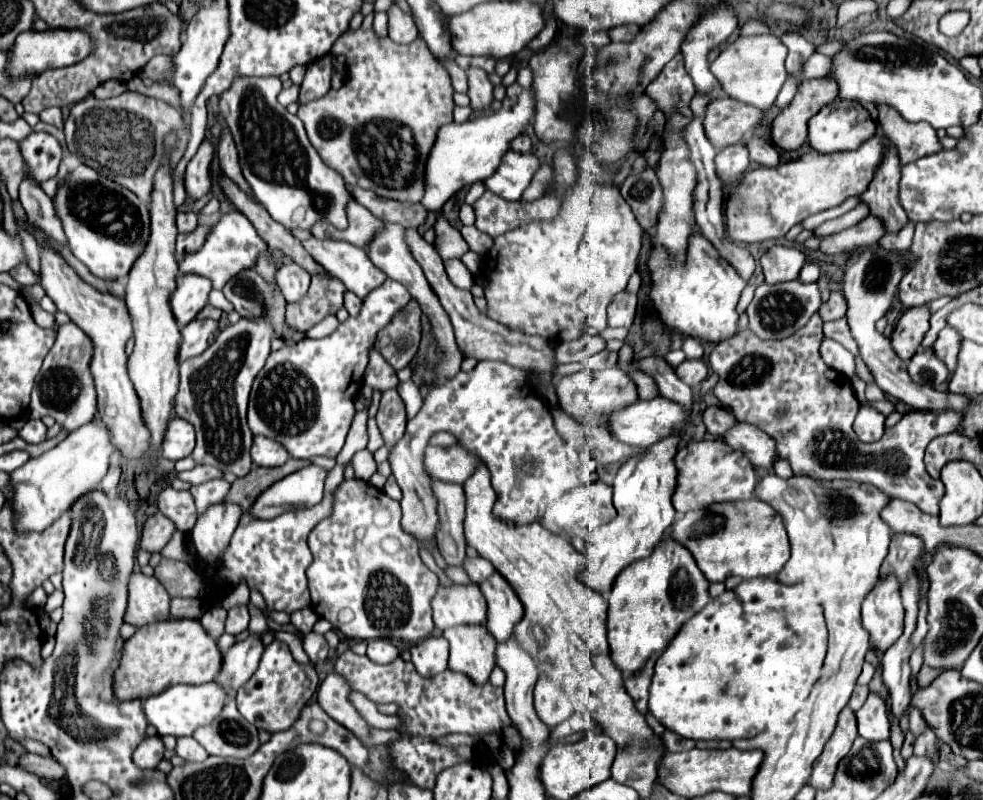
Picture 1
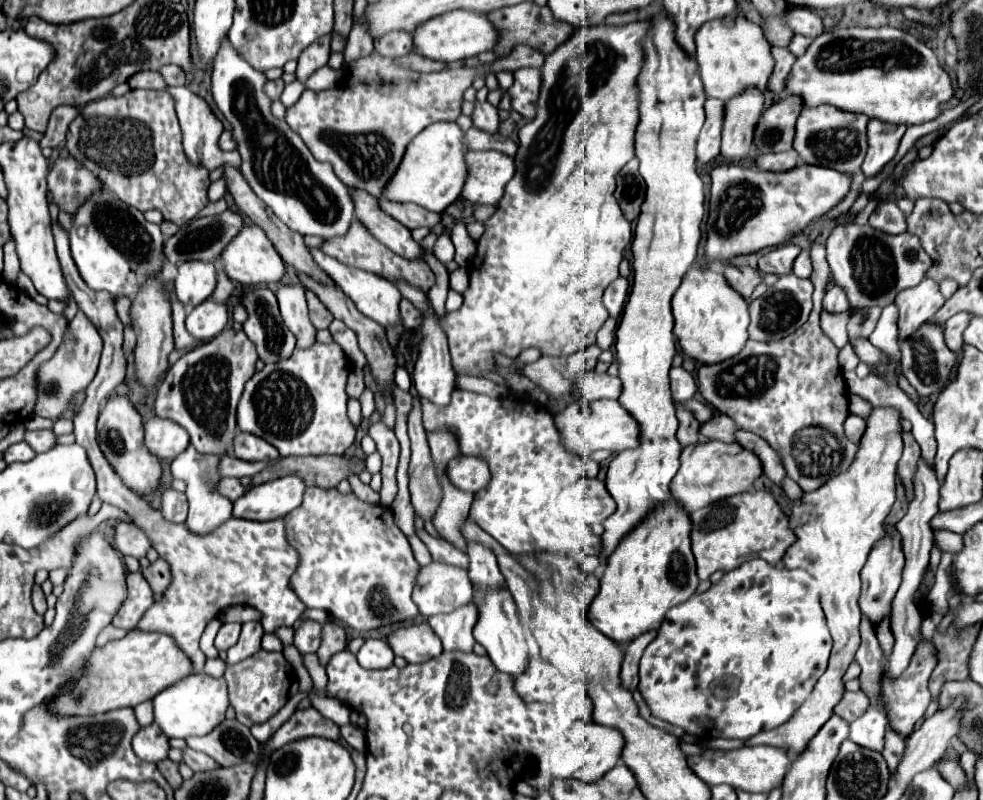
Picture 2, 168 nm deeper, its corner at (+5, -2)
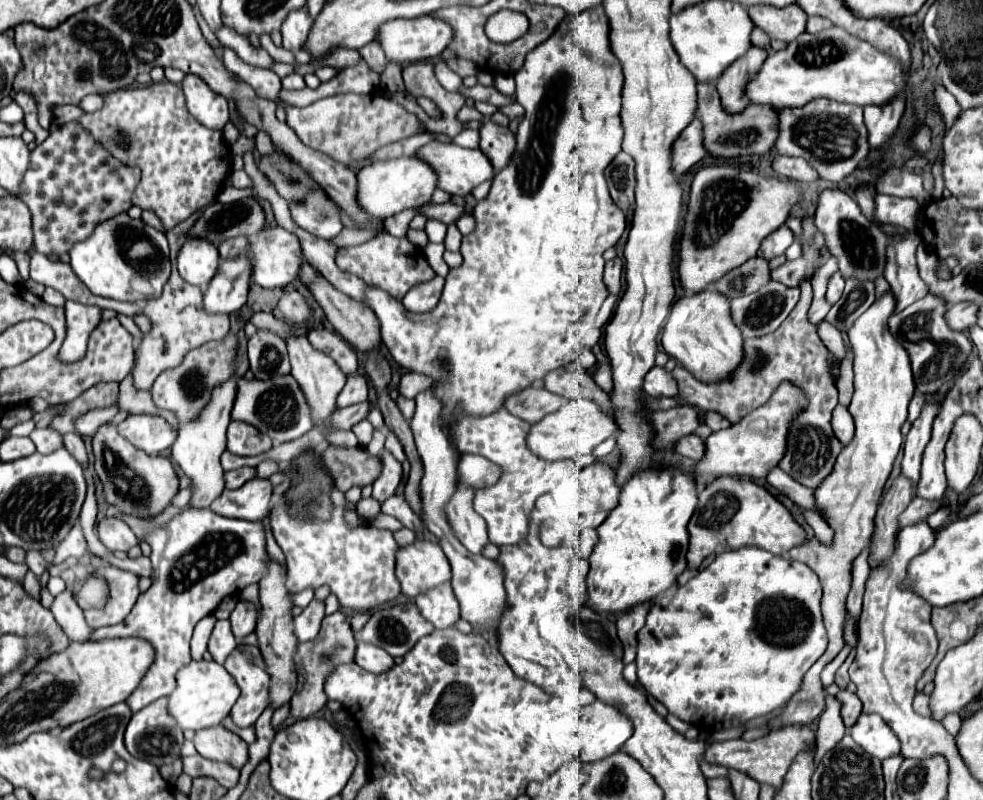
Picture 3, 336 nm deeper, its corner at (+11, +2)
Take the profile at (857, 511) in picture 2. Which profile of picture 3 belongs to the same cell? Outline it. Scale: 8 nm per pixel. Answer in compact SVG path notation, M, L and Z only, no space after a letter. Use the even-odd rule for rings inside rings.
M892 292L882 294L872 302L872 306L854 322L848 330L848 340L854 352L854 396L848 406L854 416L856 436L836 458L832 474L816 488L816 504L824 512L826 522L834 530L834 544L822 546L816 538L806 540L802 546L796 546L788 552L792 560L808 564L822 584L822 616L828 632L826 652L812 664L806 672L802 688L788 702L784 714L774 720L780 726L808 724L814 722L824 712L824 688L820 682L822 668L842 650L844 646L844 608L846 596L850 592L850 570L852 560L860 554L862 548L870 546L870 536L874 530L874 516L878 502L884 490L884 484L892 472L892 464L902 446L900 428L908 416L908 404L914 396L914 378L910 368L910 358L906 348L890 334L888 318L896 308L896 298Z

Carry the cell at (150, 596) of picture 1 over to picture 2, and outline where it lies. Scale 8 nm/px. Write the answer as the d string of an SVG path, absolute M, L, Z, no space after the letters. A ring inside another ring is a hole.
M140 572L128 574L126 582L128 582L128 598L120 606L112 624L124 630L134 630L140 618L144 616L144 612L154 604L154 594L152 594L150 584Z

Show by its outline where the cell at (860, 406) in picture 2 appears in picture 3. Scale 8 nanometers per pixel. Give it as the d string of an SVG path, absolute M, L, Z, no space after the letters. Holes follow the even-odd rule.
M846 343L844 345L846 355L840 362L840 380L836 382L836 388L840 392L840 404L848 406L850 398L852 398L852 392L854 392L854 386L852 386L852 353L850 346Z

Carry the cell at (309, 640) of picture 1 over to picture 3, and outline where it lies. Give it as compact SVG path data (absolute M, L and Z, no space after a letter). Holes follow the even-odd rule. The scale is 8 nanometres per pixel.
M312 600L302 610L302 614L294 618L294 632L300 638L300 642L308 642L308 640L316 638L324 616L326 616L324 614L324 602L322 600Z

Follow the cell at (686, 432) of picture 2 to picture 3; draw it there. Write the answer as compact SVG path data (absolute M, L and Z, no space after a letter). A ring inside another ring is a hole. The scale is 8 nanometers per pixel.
M688 434L676 444L676 452L686 456L686 458L692 458L692 460L700 462L704 458L704 454L706 454L706 444L704 444L704 440L700 436Z

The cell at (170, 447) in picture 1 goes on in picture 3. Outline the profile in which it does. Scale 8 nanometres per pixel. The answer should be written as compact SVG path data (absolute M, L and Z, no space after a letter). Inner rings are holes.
M130 414L116 428L120 436L124 436L132 446L144 450L146 454L160 454L176 440L176 432L160 416Z

